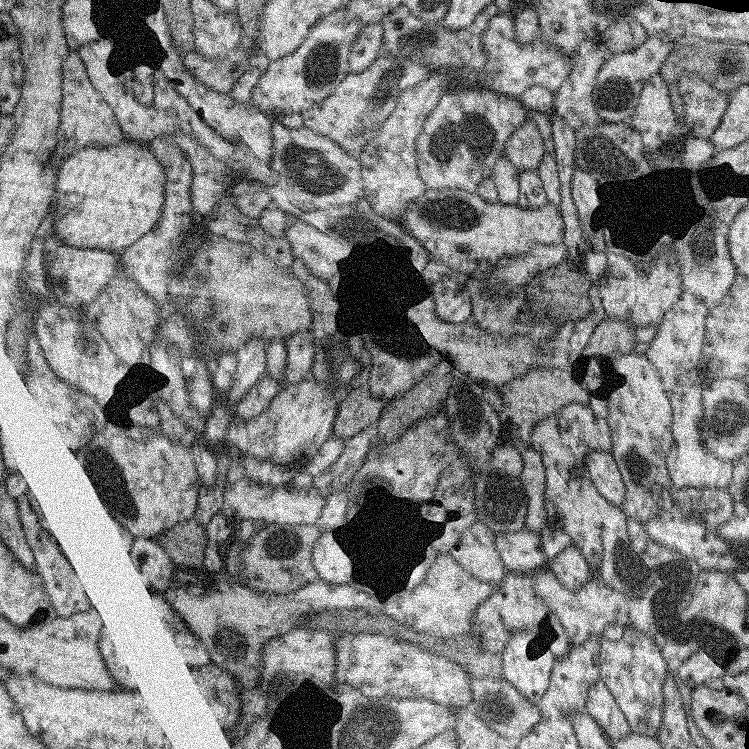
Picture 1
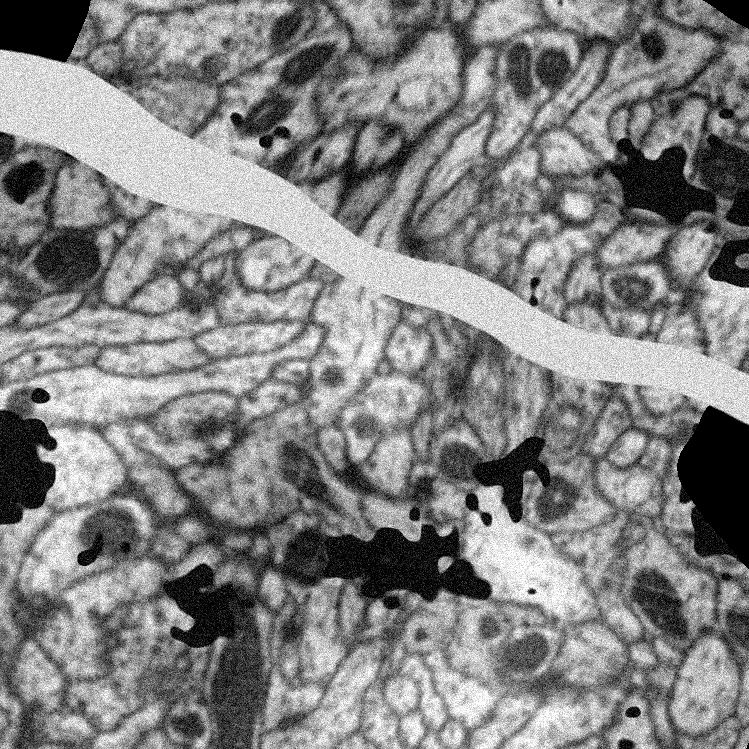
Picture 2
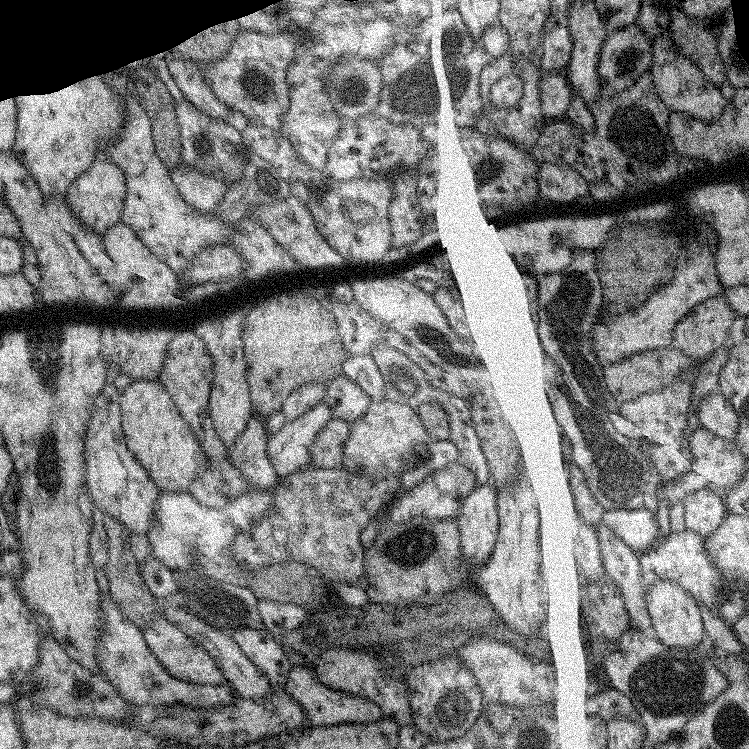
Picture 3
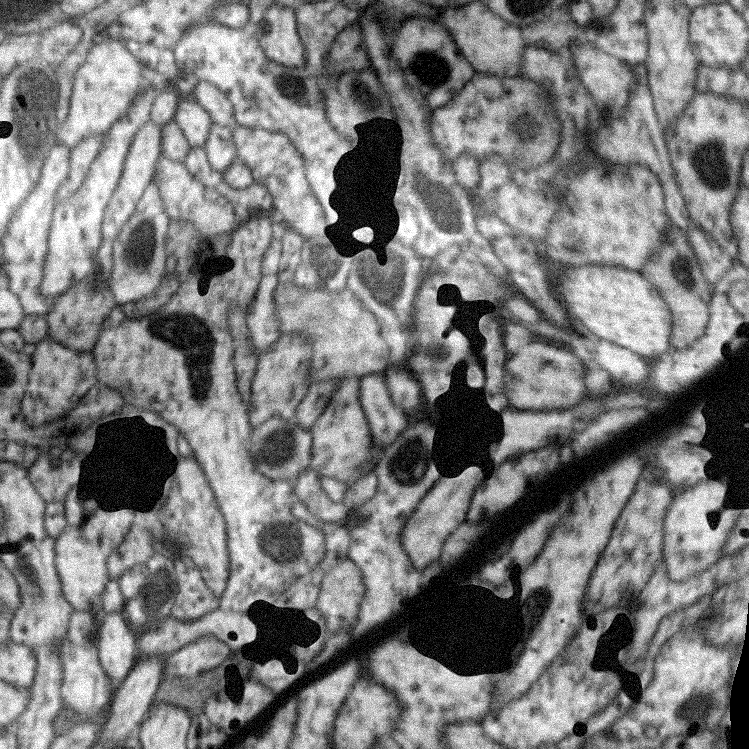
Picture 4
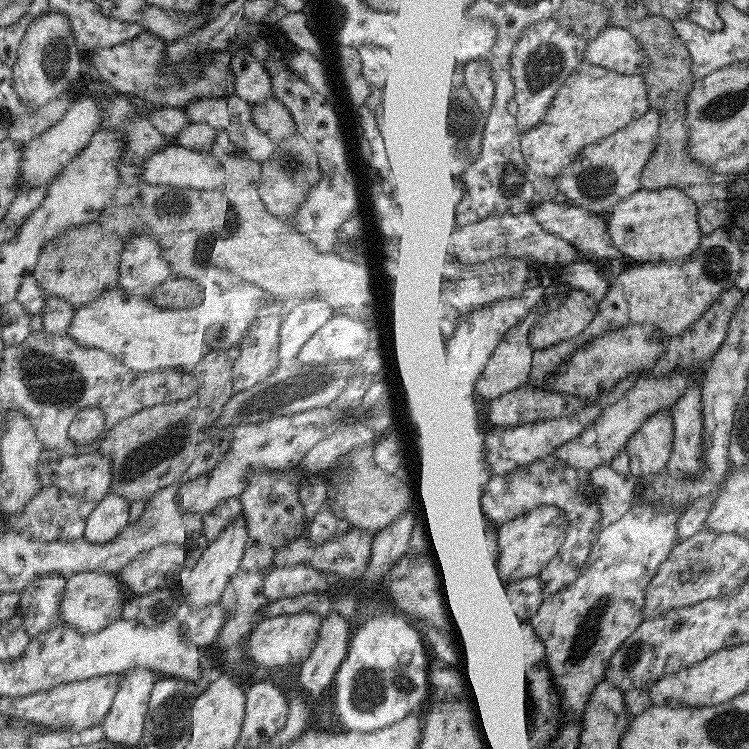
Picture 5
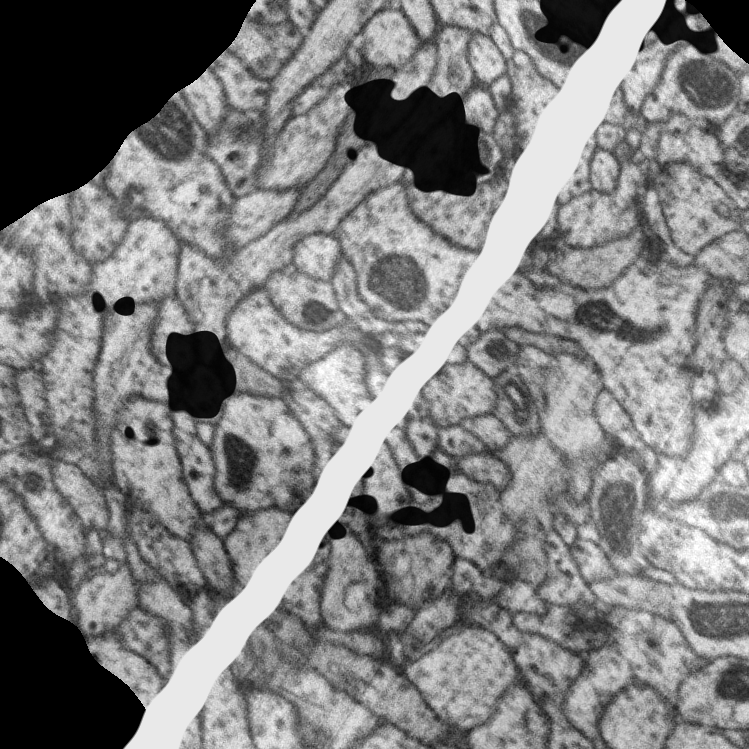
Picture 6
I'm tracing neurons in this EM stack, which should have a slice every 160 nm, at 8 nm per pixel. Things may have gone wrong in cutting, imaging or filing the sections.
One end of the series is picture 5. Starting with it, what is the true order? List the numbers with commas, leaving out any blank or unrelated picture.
5, 2, 4, 6, 1, 3

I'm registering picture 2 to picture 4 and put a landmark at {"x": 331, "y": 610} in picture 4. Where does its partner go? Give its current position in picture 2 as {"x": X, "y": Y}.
{"x": 466, "y": 178}

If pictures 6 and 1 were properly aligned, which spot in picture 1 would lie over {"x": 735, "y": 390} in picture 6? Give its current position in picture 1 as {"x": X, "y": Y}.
{"x": 545, "y": 236}

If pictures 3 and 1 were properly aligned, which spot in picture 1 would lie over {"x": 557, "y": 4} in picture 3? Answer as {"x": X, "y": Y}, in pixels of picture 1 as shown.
{"x": 566, "y": 12}

